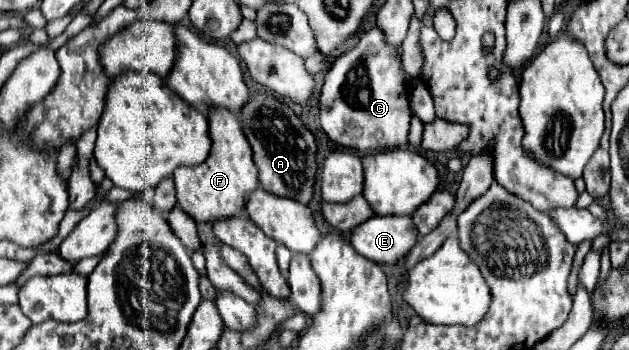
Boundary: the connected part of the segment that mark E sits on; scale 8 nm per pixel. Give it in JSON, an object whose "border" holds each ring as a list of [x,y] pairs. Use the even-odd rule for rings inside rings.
{"border":[[[372,216],[350,232],[352,248],[378,264],[394,264],[416,244],[410,216]]]}

